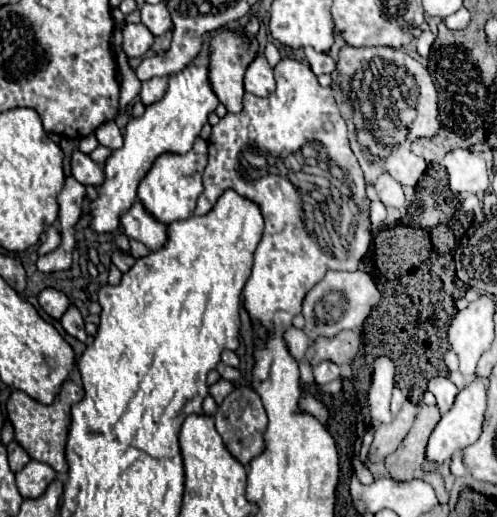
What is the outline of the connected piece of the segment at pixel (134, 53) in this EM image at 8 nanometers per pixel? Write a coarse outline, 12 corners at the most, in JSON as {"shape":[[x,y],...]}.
{"shape":[[143,24],[123,28],[123,52],[141,58],[153,44]]}

